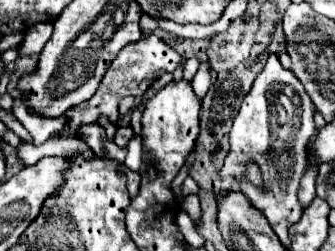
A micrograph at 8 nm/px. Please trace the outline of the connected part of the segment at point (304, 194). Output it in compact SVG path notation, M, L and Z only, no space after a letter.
M310 164L308 170L304 172L302 180L300 180L300 190L298 190L298 200L302 202L302 206L306 208L310 204L310 200L314 200L316 192L314 192L314 180L318 174L318 164Z

